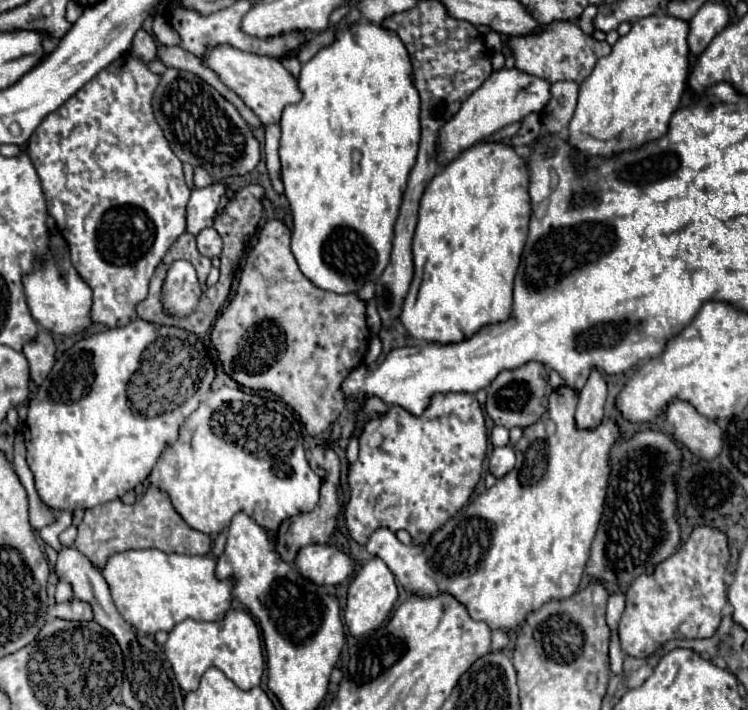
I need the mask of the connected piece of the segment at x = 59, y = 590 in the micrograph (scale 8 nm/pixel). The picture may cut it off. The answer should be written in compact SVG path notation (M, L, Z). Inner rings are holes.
M58 581L58 585L56 585L56 595L54 595L56 603L62 603L62 601L70 601L72 597L74 597L72 585L70 585L70 583L66 583L66 581Z

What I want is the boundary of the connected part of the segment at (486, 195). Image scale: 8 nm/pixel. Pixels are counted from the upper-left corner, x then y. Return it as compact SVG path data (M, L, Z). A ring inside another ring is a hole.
M476 143L470 149L462 151L458 159L450 161L448 165L444 165L434 179L430 181L430 185L426 187L422 199L420 199L420 217L418 217L418 225L416 225L416 233L414 233L414 241L412 241L412 255L414 259L422 259L422 275L418 281L412 283L404 303L402 303L402 313L400 313L400 321L408 333L408 337L412 339L426 339L426 341L442 341L442 345L446 345L446 341L464 341L466 337L472 337L474 333L478 333L478 329L482 329L482 325L494 325L494 323L502 323L506 321L506 317L510 317L510 309L512 309L512 283L514 283L514 275L520 263L520 255L526 243L526 235L528 235L528 221L530 221L530 195L528 195L528 171L526 171L526 161L516 155L516 151L506 145L506 143Z

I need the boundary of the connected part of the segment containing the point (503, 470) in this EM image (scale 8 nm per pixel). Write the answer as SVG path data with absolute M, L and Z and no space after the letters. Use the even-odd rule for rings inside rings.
M510 445L494 447L490 461L488 461L488 471L494 477L504 477L508 471L514 469L514 463L516 463L516 457L514 457L514 449Z

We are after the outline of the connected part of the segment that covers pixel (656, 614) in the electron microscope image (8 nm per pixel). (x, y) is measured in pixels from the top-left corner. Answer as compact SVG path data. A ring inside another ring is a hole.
M696 527L688 541L660 563L652 575L640 575L626 591L626 609L620 619L620 641L622 651L630 657L650 657L664 641L670 639L698 639L712 637L722 619L722 607L726 605L726 585L724 573L730 559L728 539L714 527Z

